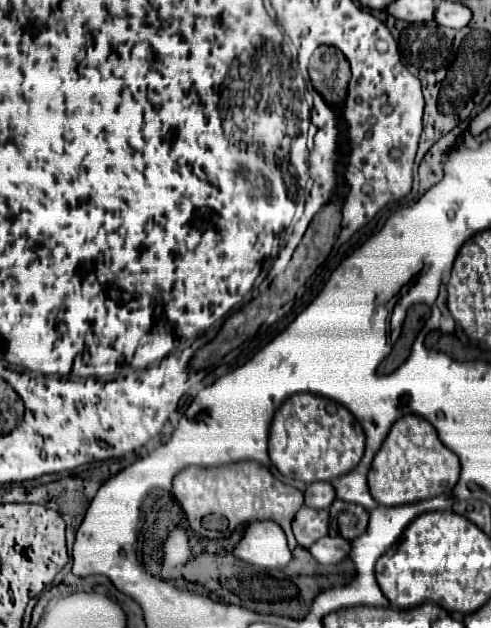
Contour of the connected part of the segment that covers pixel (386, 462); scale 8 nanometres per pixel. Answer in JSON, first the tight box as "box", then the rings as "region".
{"box":[368,414,460,506],"region":[[[406,414],[394,422],[386,440],[376,452],[368,472],[368,488],[378,504],[400,506],[434,498],[434,484],[456,486],[458,476],[460,460],[440,442],[434,426],[416,414]]]}

